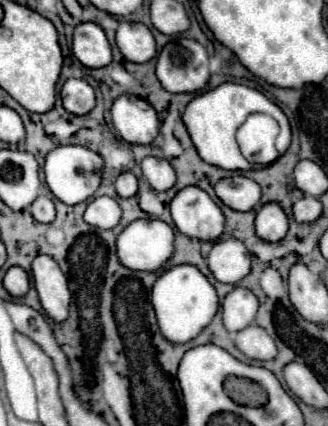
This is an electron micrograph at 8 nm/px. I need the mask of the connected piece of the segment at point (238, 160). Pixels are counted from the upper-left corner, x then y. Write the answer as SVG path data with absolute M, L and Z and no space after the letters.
M226 81L226 83L218 85L216 89L210 89L210 91L204 91L200 95L196 95L186 105L182 121L184 121L184 125L186 125L186 129L188 129L190 137L192 137L192 143L196 147L198 155L202 157L202 161L206 161L210 165L216 165L216 167L222 167L222 169L228 169L228 171L248 171L248 169L254 169L256 165L248 163L244 159L244 155L240 153L240 147L236 143L236 129L244 123L244 119L250 113L266 113L266 115L270 115L270 117L274 117L278 121L278 125L280 125L278 153L282 155L290 145L288 117L282 113L282 109L276 103L272 103L260 91L250 89L246 85Z

